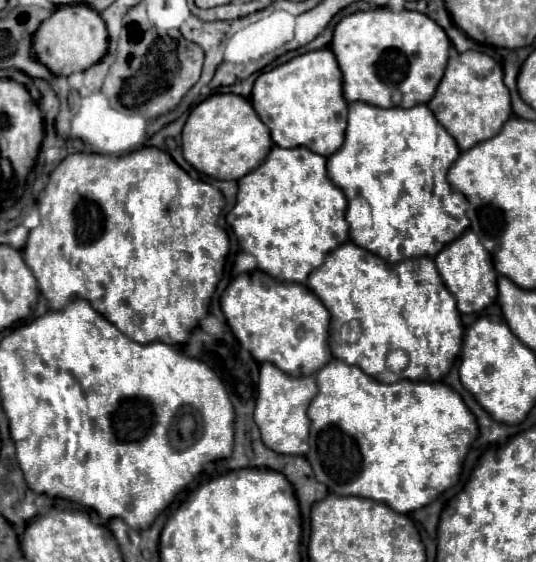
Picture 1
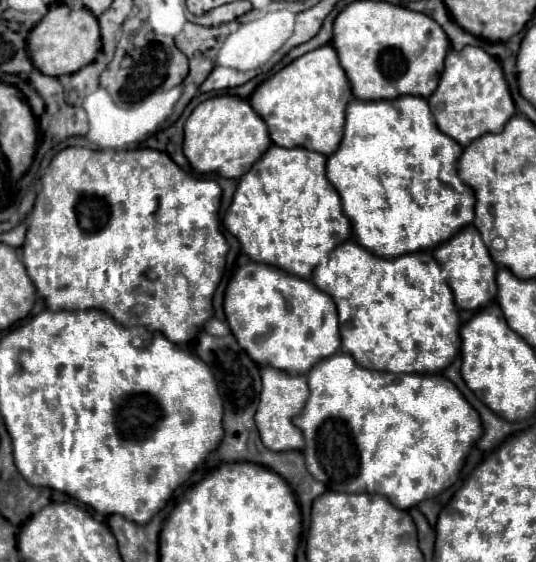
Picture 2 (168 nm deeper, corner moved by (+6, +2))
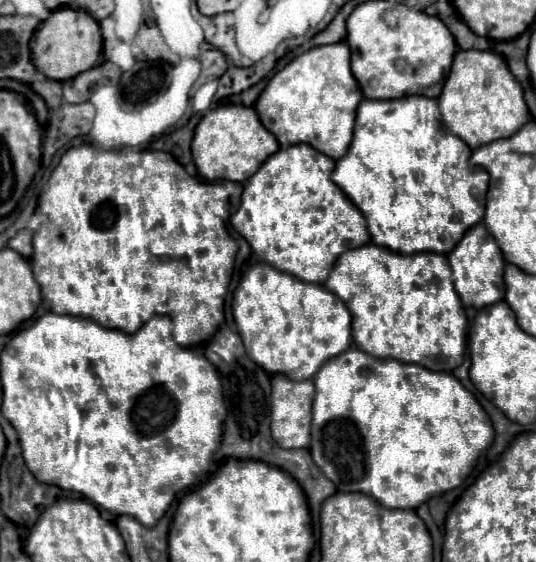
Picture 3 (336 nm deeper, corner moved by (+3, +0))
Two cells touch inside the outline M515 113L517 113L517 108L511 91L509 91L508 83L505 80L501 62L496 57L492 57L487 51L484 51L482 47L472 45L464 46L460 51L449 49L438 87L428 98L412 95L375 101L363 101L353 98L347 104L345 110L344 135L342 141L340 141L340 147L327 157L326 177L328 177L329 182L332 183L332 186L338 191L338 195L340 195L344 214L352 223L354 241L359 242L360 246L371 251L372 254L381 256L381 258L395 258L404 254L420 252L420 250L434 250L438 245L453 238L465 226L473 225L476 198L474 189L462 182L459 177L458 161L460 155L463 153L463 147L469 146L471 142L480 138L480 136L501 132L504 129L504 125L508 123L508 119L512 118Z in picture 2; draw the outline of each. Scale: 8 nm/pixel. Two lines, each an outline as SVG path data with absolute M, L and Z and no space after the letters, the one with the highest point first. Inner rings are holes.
M472 45L464 46L460 51L449 49L438 87L427 99L439 130L447 134L449 138L454 138L462 147L469 146L471 142L484 134L501 132L504 125L508 123L508 119L517 113L501 62L484 51L482 47Z
M412 95L375 101L363 101L353 98L347 104L345 110L344 135L342 141L340 141L340 147L327 157L326 177L328 177L329 182L332 183L332 186L338 191L338 195L340 195L344 214L352 223L354 241L359 242L360 246L371 251L372 254L381 256L381 258L395 258L404 254L420 252L420 250L434 250L438 245L453 238L465 226L473 225L476 203L474 189L462 182L458 174L458 161L462 153L463 147L454 138L449 138L447 134L439 130L436 125L436 119L434 119L434 115L430 111L427 98Z

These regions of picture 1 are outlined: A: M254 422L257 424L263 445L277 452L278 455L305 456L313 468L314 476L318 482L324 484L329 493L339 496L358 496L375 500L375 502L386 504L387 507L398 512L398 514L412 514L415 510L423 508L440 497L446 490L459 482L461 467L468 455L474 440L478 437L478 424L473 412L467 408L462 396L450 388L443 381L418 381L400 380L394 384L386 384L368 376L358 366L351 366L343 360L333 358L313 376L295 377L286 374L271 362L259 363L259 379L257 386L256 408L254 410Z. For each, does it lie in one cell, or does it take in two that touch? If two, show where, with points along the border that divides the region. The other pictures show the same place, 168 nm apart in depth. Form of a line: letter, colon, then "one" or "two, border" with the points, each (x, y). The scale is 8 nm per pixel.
A: two, border (315, 375), (317, 392), (306, 410), (310, 424), (308, 450), (305, 455)

